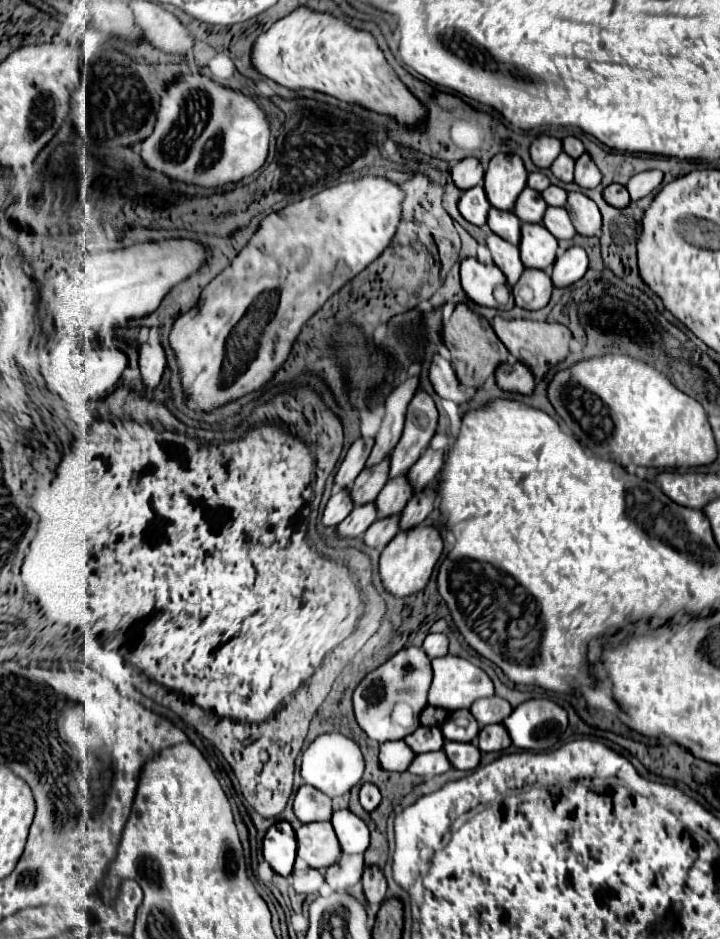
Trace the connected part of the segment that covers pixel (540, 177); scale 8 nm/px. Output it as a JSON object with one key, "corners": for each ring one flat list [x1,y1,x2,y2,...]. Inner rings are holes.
{"corners":[[536,171,536,173,530,173,528,175,528,185,534,189,534,191,544,191,546,187,550,187,550,181,548,181,548,177,544,175,544,173,540,173,540,171]]}

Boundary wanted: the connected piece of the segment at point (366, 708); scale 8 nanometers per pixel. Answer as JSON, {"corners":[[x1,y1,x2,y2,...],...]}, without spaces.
{"corners":[[406,647,390,657,384,665,370,671,354,689,354,717,360,729,374,741,386,743,404,739,420,727,420,711,426,707,426,695,432,681,428,655,420,647]]}

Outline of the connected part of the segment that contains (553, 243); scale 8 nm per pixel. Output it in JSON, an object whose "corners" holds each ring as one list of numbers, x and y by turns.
{"corners":[[522,223,522,239,520,239,520,257,526,267,546,269,556,259,558,241,546,227,540,223]]}

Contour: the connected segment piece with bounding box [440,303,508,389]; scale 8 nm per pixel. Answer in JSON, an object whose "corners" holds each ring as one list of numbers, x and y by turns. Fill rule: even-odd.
{"corners":[[458,303,458,307,454,307,452,317,446,323,442,323,440,337,442,337,442,343,452,353,450,361,454,365,458,381,474,389,482,387,482,375,486,381,490,375,494,375,496,367,508,359,508,351,502,345,502,341,496,337,490,323,482,315,476,315,466,303]]}

